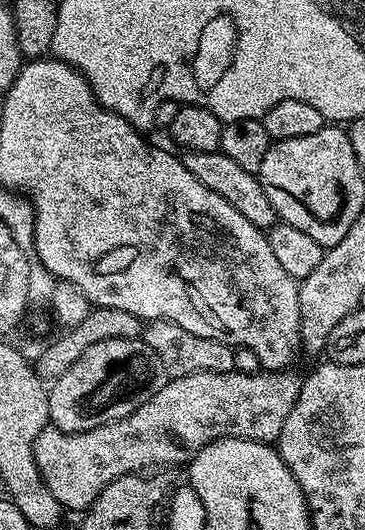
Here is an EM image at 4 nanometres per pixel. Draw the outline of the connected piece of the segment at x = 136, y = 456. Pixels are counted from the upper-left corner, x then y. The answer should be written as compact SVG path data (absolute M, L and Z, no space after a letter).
M234 368L227 372L195 372L187 376L169 378L147 404L139 404L135 412L115 420L111 424L103 424L99 428L91 428L87 432L64 434L56 426L45 427L33 445L35 464L55 500L66 511L81 510L85 512L93 505L93 501L115 480L124 474L149 472L152 466L177 466L188 463L193 455L198 454L207 444L220 438L242 438L256 442L276 443L283 432L283 423L291 416L291 408L295 408L295 400L301 391L302 379L289 374L288 369L270 370L256 374L243 374Z

